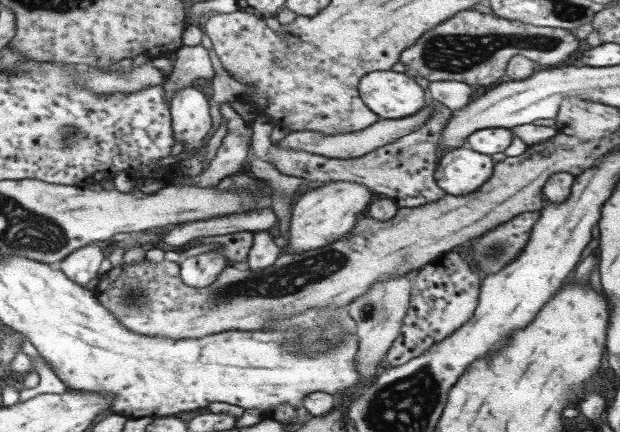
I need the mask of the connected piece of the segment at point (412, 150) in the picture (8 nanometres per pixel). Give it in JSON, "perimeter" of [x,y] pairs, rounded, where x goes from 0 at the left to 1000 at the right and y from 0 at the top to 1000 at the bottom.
{"perimeter":[[[692,215],[687,218],[687,225],[685,243],[694,243],[703,255],[697,255],[697,269],[690,269],[690,278],[674,301],[647,315],[635,331],[606,343],[590,359],[566,368],[532,366],[503,352],[439,336],[432,343],[432,375],[455,403],[482,410],[508,426],[561,417],[561,421],[594,431],[600,435],[600,444],[623,449],[627,461],[635,461],[639,472],[648,481],[674,481],[684,472],[703,468],[721,451],[719,442],[706,431],[700,403],[710,366],[705,336],[713,315],[713,299],[729,266],[729,255],[706,231],[700,236],[700,227]]]}

